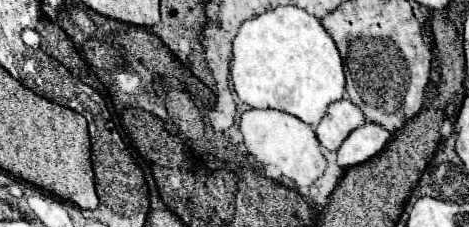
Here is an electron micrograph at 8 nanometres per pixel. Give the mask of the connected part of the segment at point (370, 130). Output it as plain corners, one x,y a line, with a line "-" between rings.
365,122
363,126
355,128
339,146
337,150
337,164
341,168
349,168
369,160
371,156
379,154
383,146
389,142
391,132
375,122

